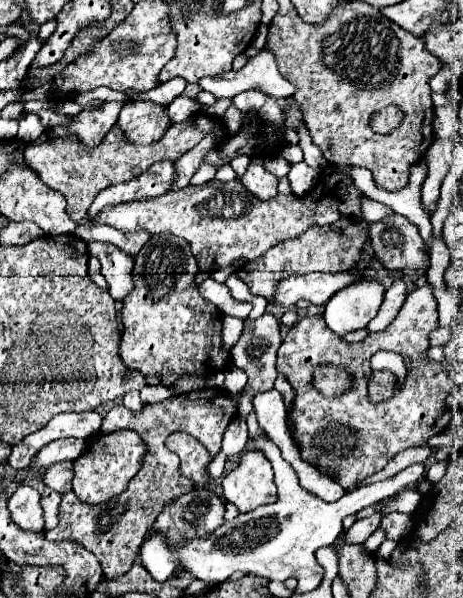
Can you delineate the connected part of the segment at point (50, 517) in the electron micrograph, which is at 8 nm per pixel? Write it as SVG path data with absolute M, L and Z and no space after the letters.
M44 488L42 492L42 498L40 498L40 504L44 508L44 530L50 530L58 524L58 504L62 500L62 494L54 492L52 488Z

